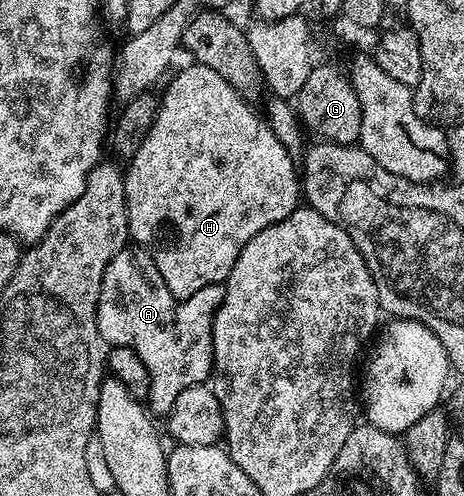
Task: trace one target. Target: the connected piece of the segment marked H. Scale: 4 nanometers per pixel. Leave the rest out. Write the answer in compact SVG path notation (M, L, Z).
M189 65L167 84L166 91L161 91L158 111L152 128L144 136L138 151L128 159L127 166L130 167L125 167L124 170L130 238L152 256L160 276L164 276L164 284L168 288L168 292L172 292L172 296L179 300L191 298L196 293L196 288L208 288L225 283L226 278L232 272L232 264L236 264L236 256L240 256L244 244L248 244L248 240L252 240L252 236L256 236L256 232L264 232L264 228L284 220L300 206L300 170L296 165L296 159L290 156L283 144L277 140L267 119L259 111L258 115L250 107L253 105L238 94L236 88L232 88L232 84L228 84L228 80L224 80L224 76L220 76L220 72L212 72L212 68L207 66Z

